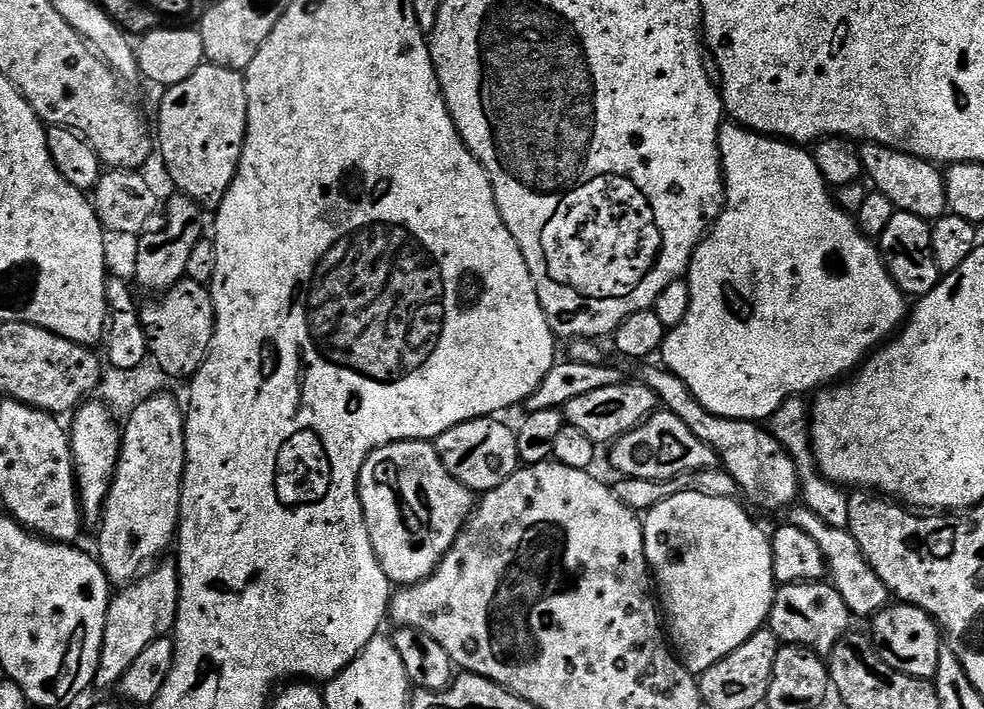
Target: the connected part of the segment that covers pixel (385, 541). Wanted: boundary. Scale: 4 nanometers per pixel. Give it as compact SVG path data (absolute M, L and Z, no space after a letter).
M399 440L368 455L360 471L360 501L374 554L393 585L422 582L454 546L474 511L474 494L442 466L435 443Z

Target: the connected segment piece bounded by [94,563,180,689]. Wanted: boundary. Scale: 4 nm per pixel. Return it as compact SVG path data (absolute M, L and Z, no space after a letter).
M175 563L159 564L148 570L153 572L145 571L135 582L121 587L117 591L120 593L117 596L115 593L108 601L104 645L94 681L97 689L113 689L126 670L134 666L134 658L138 658L138 654L142 654L150 642L169 635L176 627L176 611L180 605L180 574Z

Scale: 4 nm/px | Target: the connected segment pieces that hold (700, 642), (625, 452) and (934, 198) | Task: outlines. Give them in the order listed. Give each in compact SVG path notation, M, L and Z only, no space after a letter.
M689 490L666 498L666 502L658 502L658 506L648 509L642 520L644 526L644 553L654 577L655 587L658 589L658 600L662 605L663 615L666 617L667 631L670 633L670 644L676 655L679 656L681 664L693 674L702 673L710 666L714 666L726 654L738 650L738 646L742 646L753 634L761 631L767 625L768 615L776 597L778 585L772 569L772 541L769 533L767 531L764 533L748 517L748 512L743 508L743 506L745 507L743 503L740 503L740 505L735 504L736 502L732 498L710 498L710 494L702 494L698 490Z
M657 410L648 417L644 423L631 428L624 436L618 437L611 445L612 451L612 468L621 477L633 480L634 478L642 478L643 480L669 480L672 476L681 476L683 472L703 472L706 468L717 467L716 451L710 446L706 446L706 442L702 442L702 438L694 438L694 434L690 434L690 430L686 427L686 422L682 422L682 418L678 418L673 412L667 410Z
M864 142L859 149L867 179L872 179L873 186L893 204L893 209L909 212L929 222L939 220L949 211L945 173L937 165L881 144Z

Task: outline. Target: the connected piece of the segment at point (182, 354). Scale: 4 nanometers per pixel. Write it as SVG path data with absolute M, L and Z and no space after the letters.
M185 278L153 300L153 304L145 303L140 310L151 363L156 363L166 375L187 381L202 366L214 338L216 315L212 293L205 285Z

